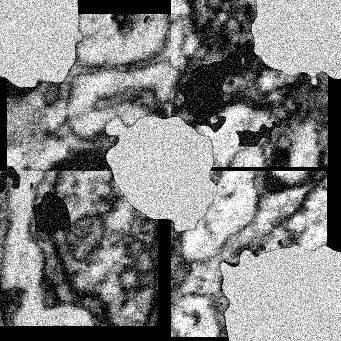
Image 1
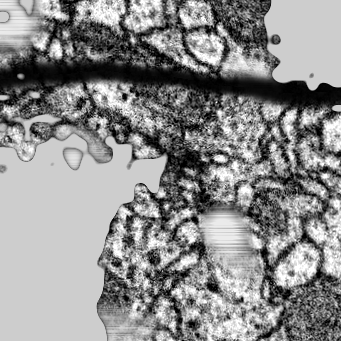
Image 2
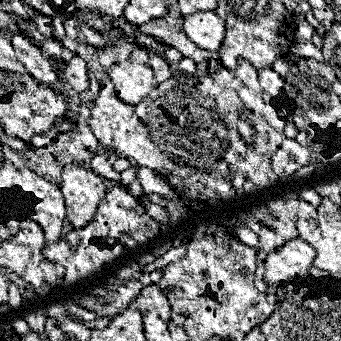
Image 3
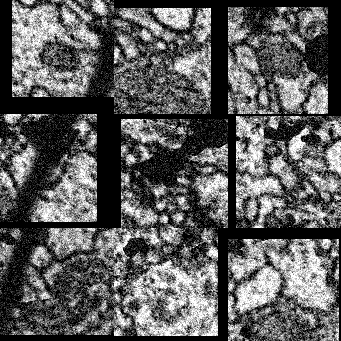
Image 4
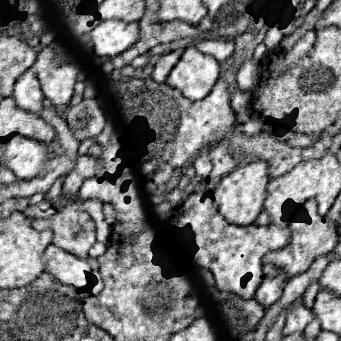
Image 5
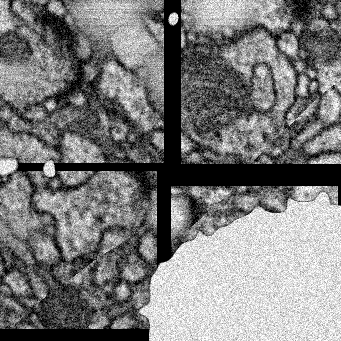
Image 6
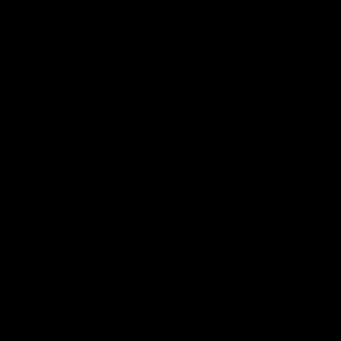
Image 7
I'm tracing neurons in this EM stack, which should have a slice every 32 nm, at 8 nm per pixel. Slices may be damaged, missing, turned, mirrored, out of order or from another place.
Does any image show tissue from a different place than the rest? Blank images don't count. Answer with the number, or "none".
1

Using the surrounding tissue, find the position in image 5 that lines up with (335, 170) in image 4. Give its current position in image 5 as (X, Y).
(28, 172)

